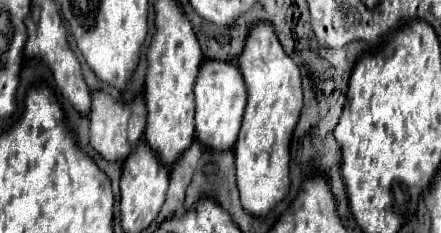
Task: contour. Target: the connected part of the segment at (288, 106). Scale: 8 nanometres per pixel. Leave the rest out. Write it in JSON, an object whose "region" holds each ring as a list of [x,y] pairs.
{"region":[[[258,23],[254,29],[250,29],[244,51],[238,57],[238,67],[248,87],[248,103],[238,143],[234,145],[236,181],[244,209],[256,217],[264,217],[288,195],[290,187],[288,149],[302,107],[300,69],[284,53],[272,23]]]}

